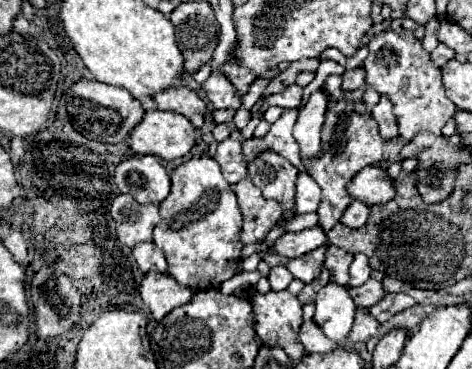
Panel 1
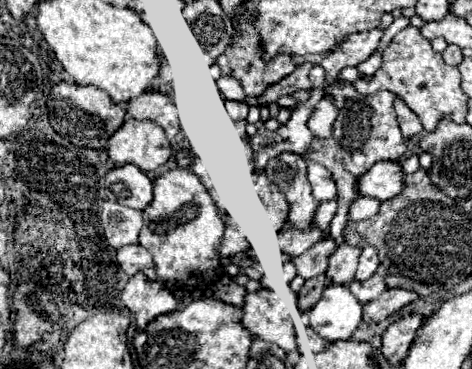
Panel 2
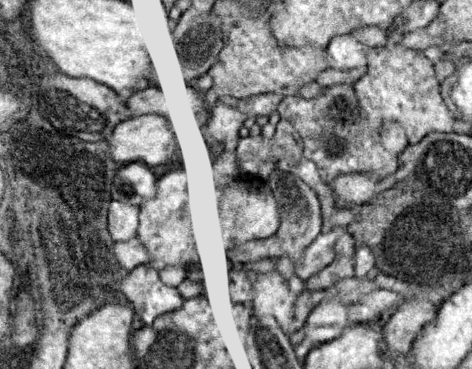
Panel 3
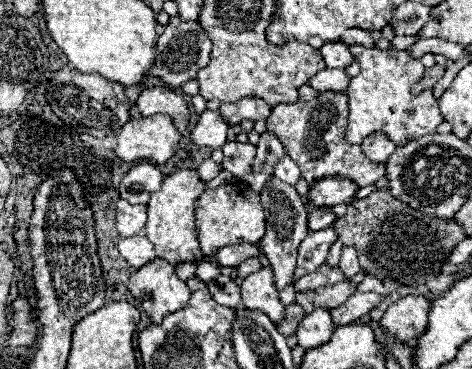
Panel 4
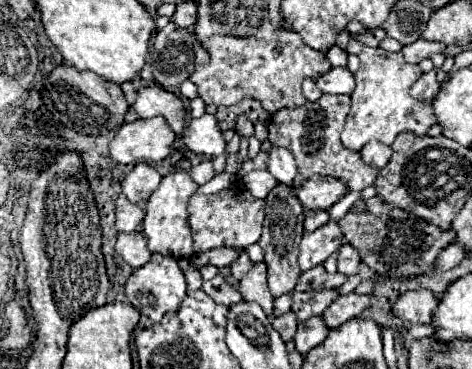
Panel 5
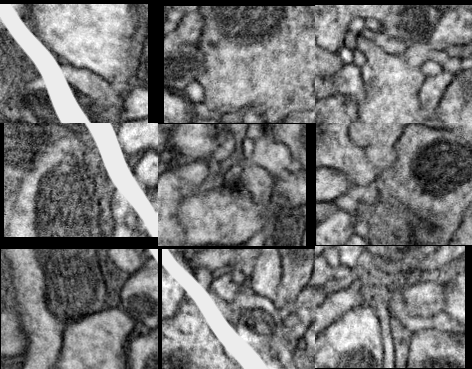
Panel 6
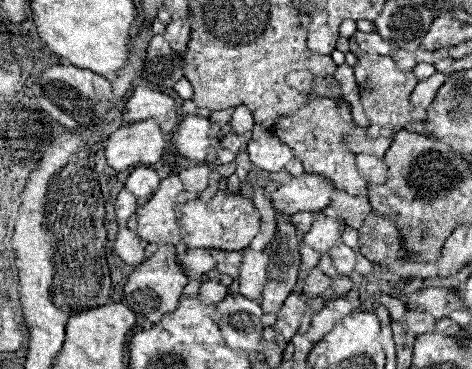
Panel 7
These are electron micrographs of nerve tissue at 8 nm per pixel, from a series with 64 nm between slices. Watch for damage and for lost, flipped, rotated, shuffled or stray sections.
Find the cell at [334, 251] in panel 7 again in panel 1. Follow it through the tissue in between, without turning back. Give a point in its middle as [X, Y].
[359, 271]

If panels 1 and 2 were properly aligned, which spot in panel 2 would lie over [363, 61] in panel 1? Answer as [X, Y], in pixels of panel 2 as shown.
[374, 56]

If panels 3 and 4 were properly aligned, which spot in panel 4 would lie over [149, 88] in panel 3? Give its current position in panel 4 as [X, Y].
[160, 85]

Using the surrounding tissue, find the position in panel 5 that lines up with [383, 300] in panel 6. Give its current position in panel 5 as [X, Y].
[384, 307]

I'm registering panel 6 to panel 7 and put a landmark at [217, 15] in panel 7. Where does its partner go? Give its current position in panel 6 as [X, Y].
[229, 16]

